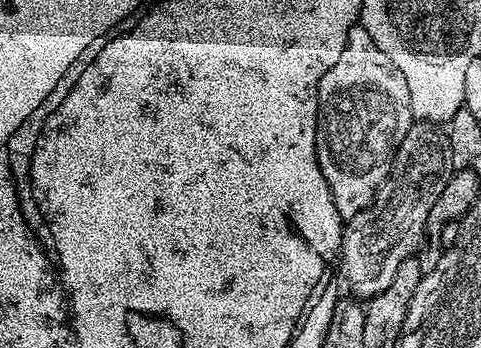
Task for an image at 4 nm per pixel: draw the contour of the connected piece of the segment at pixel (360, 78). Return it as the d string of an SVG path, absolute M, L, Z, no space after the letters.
M351 28L341 58L319 83L319 125L315 135L319 169L329 182L333 206L337 206L337 214L344 221L353 219L373 202L393 166L401 138L405 138L412 123L405 74L389 62L382 50L377 50L369 30Z

